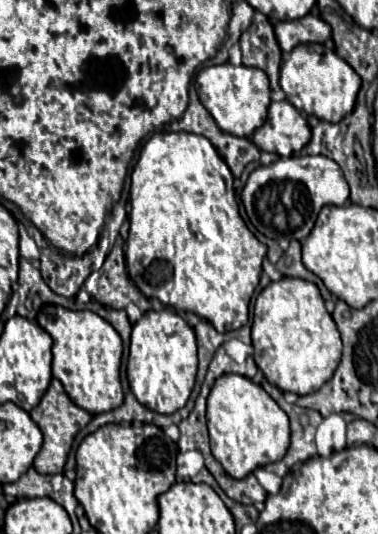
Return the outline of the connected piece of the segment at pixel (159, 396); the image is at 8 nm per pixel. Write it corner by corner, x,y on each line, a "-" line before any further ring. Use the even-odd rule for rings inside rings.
171,308
147,310
143,318
133,324
131,331
131,348
127,362
127,378
131,392
137,400
159,412
173,414
185,406
195,384
197,374
197,342
191,326

